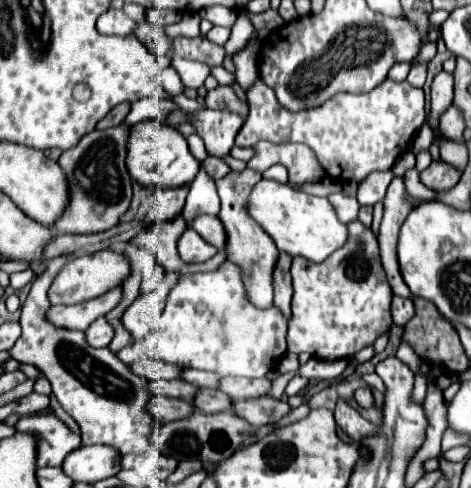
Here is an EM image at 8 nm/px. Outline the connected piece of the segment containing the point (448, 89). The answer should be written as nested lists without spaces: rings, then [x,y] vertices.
[[[441,71],[431,83],[431,119],[429,125],[435,129],[439,125],[439,115],[449,107],[453,99],[453,75]]]

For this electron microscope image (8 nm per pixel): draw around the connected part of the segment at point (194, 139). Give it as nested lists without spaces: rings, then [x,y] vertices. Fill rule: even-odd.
[[[191,135],[191,137],[187,139],[187,143],[189,143],[189,151],[191,151],[199,161],[205,161],[205,159],[207,159],[207,149],[205,149],[203,139],[201,139],[199,135]]]

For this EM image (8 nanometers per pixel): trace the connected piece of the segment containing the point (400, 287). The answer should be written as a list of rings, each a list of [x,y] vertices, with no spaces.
[[[395,177],[387,189],[385,201],[383,201],[383,219],[381,219],[381,231],[379,231],[379,247],[381,247],[381,263],[387,273],[387,281],[395,295],[409,297],[411,291],[403,283],[399,275],[399,263],[395,259],[395,239],[399,235],[399,227],[405,219],[405,215],[413,209],[413,203],[409,201],[405,181],[401,177]]]

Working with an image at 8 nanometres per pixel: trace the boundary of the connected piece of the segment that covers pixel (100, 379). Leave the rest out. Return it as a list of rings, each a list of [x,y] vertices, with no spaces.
[[[59,255],[51,259],[45,271],[33,281],[27,301],[21,307],[21,327],[23,333],[17,343],[11,347],[11,357],[21,363],[35,365],[53,387],[53,395],[59,405],[77,421],[81,429],[83,445],[109,445],[117,449],[121,455],[145,455],[151,451],[151,433],[155,423],[163,423],[155,419],[147,405],[151,401],[151,391],[147,389],[147,379],[135,375],[131,367],[127,367],[115,353],[109,349],[95,349],[87,343],[85,333],[77,329],[57,327],[47,321],[47,311],[51,303],[47,299],[49,285],[55,275],[63,269],[63,265],[73,259],[71,255]]]

